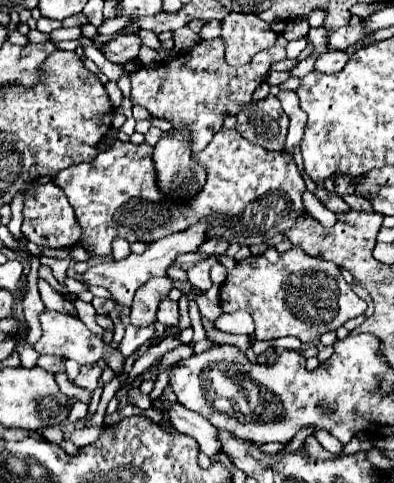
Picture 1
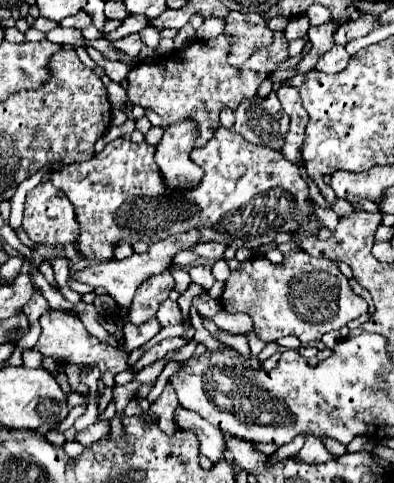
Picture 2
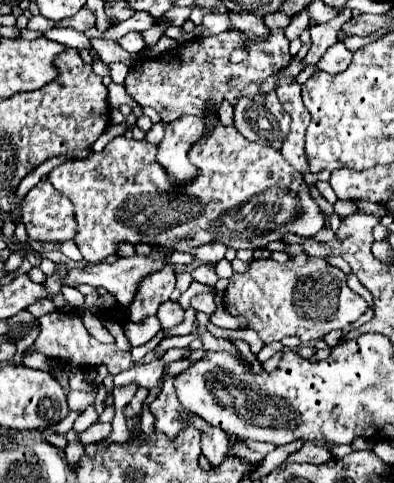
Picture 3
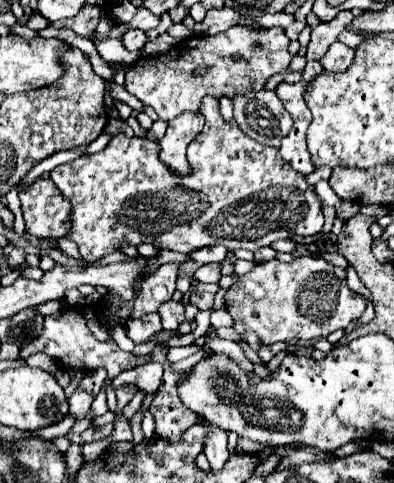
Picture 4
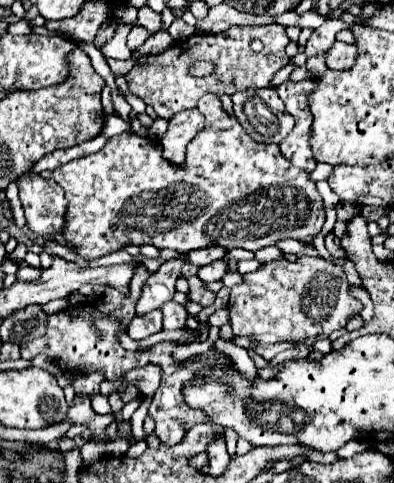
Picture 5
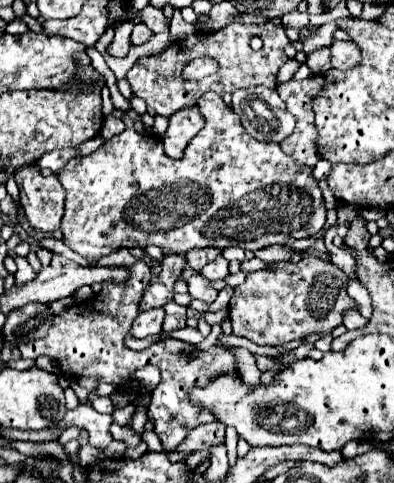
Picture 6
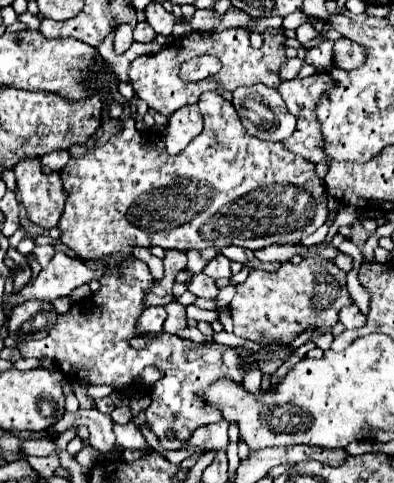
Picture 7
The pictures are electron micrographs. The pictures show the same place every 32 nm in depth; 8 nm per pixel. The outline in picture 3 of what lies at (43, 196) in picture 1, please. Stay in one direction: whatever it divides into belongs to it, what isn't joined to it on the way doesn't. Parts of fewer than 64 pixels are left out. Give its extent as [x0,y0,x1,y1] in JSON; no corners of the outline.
[22,180,76,242]

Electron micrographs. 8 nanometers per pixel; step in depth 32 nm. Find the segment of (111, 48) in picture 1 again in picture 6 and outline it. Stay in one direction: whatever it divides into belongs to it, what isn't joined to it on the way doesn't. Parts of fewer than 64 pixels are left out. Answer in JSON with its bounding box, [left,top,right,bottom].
[130,22,154,44]

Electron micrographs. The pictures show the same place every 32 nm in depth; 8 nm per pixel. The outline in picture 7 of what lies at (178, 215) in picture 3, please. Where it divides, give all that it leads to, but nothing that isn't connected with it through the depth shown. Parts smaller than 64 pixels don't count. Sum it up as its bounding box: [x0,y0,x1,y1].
[58,92,328,260]

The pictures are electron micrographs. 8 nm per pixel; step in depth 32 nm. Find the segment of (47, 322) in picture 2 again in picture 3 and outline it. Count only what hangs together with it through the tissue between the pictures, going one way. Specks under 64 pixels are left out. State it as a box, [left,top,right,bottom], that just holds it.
[26,310,136,376]

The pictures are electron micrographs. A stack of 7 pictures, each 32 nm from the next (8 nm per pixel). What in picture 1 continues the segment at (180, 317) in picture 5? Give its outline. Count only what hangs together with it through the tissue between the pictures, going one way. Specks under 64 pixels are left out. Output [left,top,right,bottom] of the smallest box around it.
[158,298,180,326]

